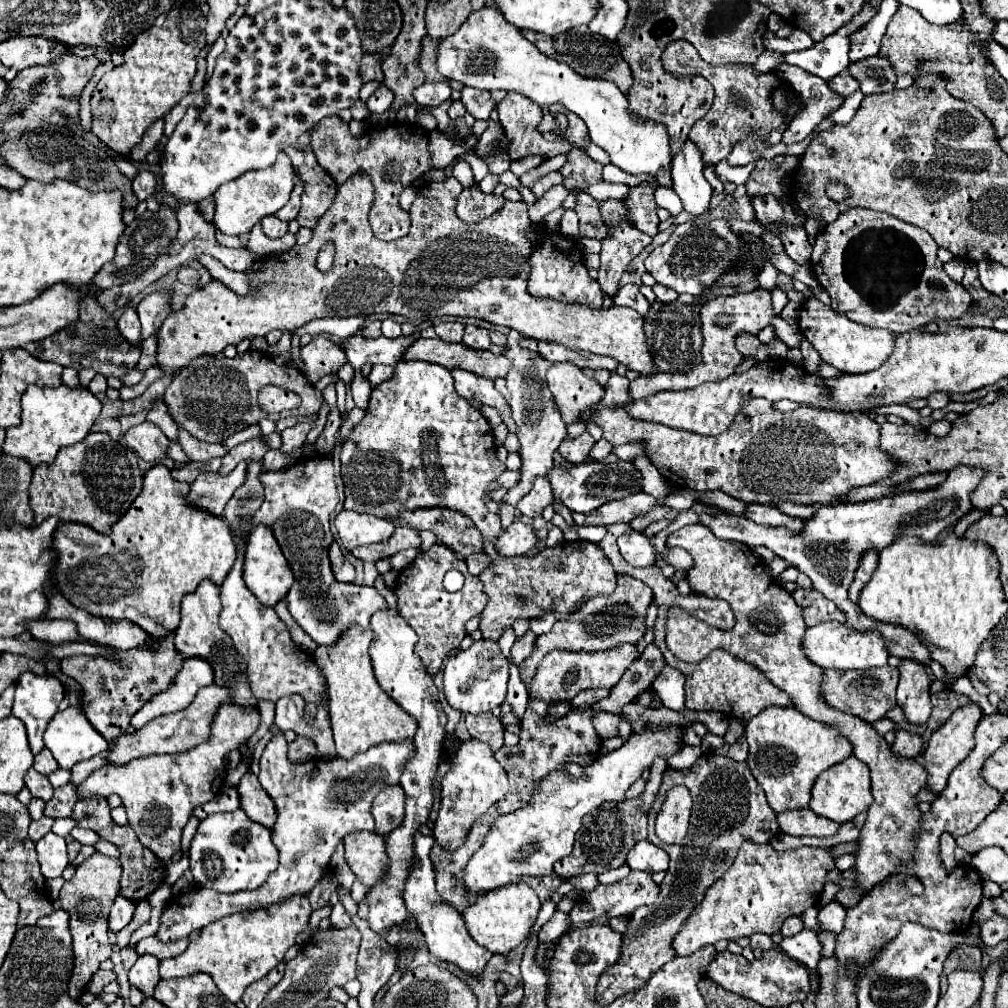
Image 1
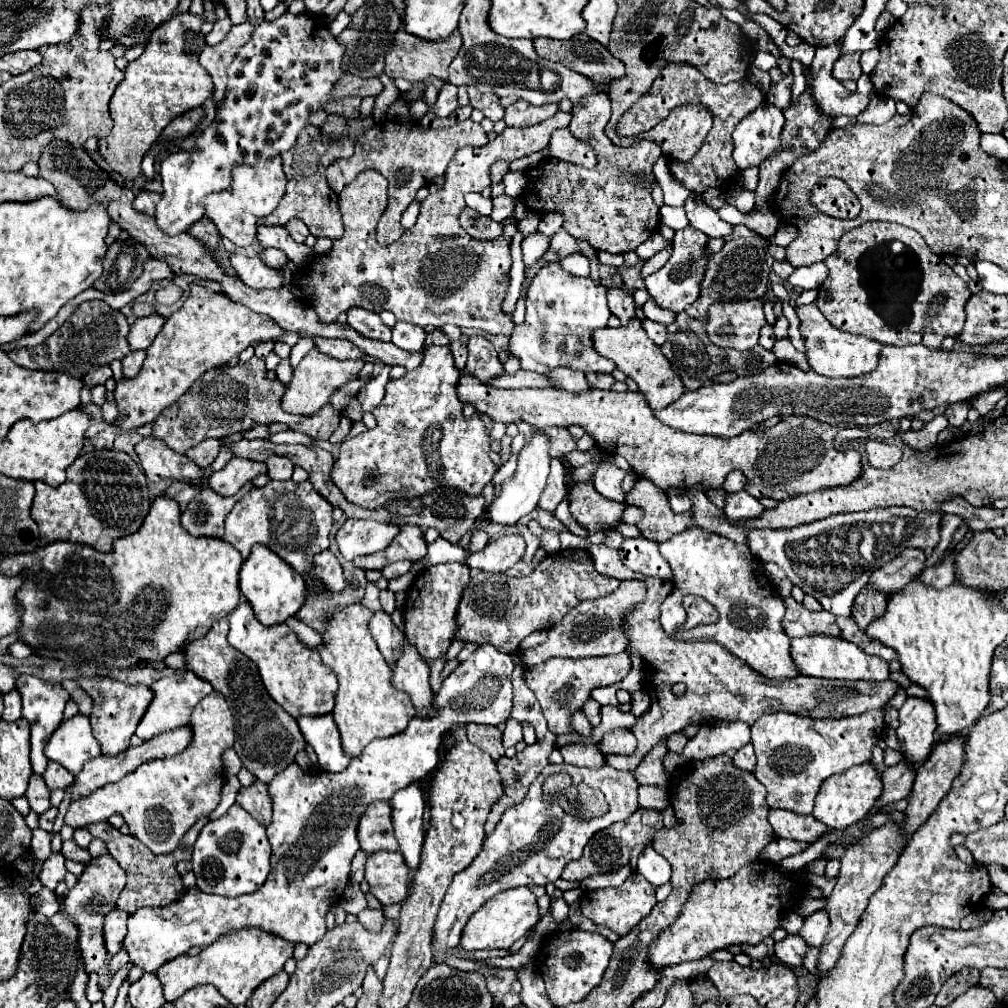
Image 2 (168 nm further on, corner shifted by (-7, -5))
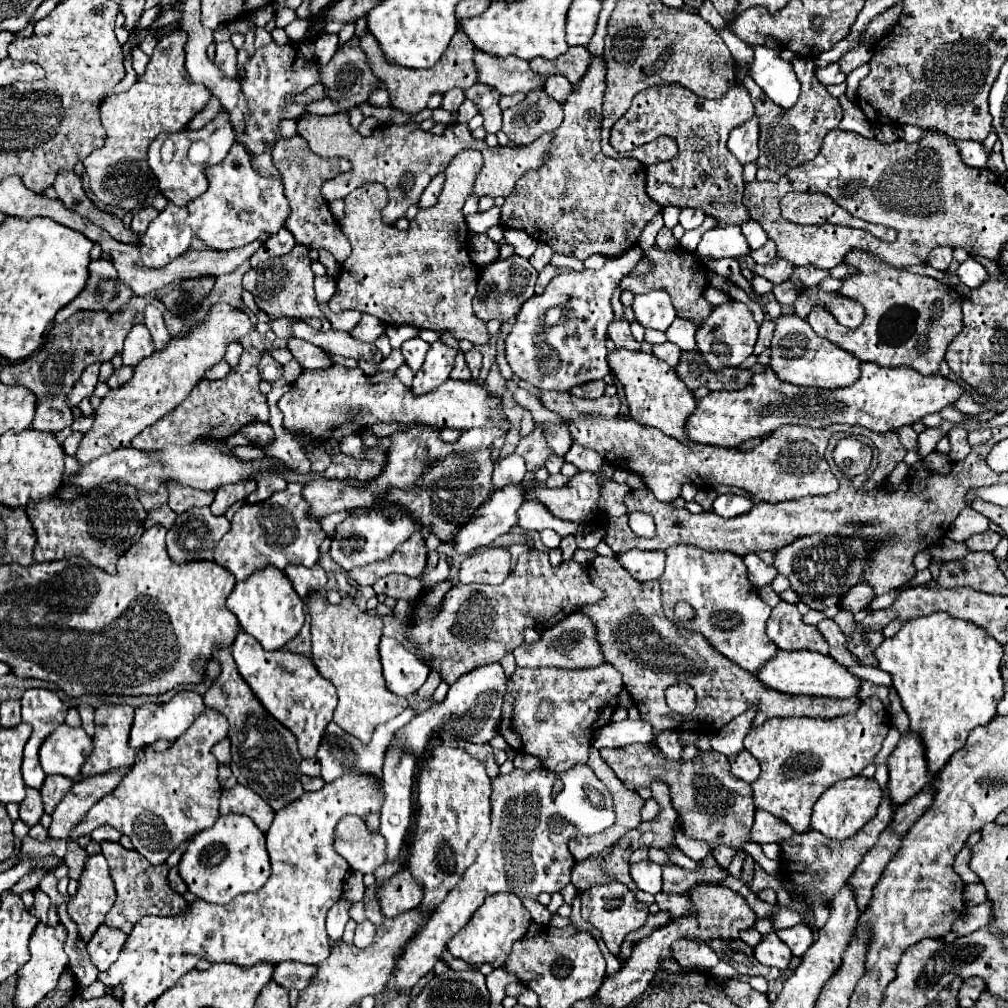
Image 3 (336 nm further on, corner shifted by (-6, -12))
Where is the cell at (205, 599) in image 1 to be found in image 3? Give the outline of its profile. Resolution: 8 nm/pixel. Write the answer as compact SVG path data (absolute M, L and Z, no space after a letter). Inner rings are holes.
M222 649L214 655L214 661L222 665L222 673L216 683L204 695L204 705L222 713L228 719L228 739L232 743L232 763L230 769L240 785L250 787L262 799L268 801L272 811L280 811L288 803L296 801L304 793L300 785L300 753L296 747L296 737L282 727L274 717L266 713L262 703L254 697L246 681L240 677L230 649Z

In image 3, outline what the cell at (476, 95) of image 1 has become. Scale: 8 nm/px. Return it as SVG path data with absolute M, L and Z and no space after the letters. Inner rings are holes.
M476 83L474 87L466 89L466 97L478 105L484 117L484 129L488 133L498 133L502 129L502 109L498 107L500 93L484 83Z

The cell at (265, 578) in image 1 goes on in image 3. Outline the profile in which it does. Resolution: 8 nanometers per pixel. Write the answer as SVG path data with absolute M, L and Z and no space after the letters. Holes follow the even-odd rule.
M266 567L256 571L248 581L238 581L226 605L230 611L234 611L240 629L252 635L266 651L278 651L292 641L300 633L306 615L304 601L296 595L296 591L292 591L292 583L282 571L276 571L276 567Z

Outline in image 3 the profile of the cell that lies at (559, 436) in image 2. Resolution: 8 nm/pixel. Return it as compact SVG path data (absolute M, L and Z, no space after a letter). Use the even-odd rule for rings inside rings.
M534 427L534 431L520 439L516 453L526 459L526 467L530 473L536 473L544 467L544 461L552 455L552 449L546 445L546 439L542 435L542 429Z

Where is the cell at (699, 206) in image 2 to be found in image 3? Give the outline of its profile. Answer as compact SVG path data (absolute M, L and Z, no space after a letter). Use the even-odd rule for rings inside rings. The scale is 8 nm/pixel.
M740 227L710 229L702 235L702 241L696 247L698 255L706 257L742 257L750 253L748 241L742 235Z

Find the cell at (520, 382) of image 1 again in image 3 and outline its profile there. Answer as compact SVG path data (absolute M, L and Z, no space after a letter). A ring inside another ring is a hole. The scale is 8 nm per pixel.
M508 485L492 493L490 501L480 505L474 515L460 527L456 539L452 539L458 553L468 555L478 547L490 545L496 537L508 533L518 521L516 511L524 503L524 487Z

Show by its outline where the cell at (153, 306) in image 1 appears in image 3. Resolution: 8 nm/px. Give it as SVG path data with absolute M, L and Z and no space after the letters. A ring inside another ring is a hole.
M142 323L134 325L124 341L124 351L122 351L124 365L136 367L144 357L150 357L154 351L156 349L154 349L150 331L146 329L146 325L142 325Z

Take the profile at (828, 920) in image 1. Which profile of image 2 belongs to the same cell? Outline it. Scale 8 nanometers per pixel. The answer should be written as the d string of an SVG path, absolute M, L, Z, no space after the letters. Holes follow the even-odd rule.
M819 910L805 918L805 926L801 928L799 936L809 946L821 946L821 940L825 940L825 932L829 932L829 916L825 916L825 910Z

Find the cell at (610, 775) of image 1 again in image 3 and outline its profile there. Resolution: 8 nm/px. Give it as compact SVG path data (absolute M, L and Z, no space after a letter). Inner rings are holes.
M576 765L560 775L546 769L514 769L510 775L498 775L492 781L492 831L486 843L480 847L476 861L466 869L458 885L446 895L422 931L408 943L402 959L396 963L392 979L386 983L384 993L378 995L380 1001L390 1001L402 991L412 991L414 985L432 971L440 953L446 949L446 943L470 921L472 913L484 903L486 895L492 893L514 893L518 897L540 895L540 893L558 893L570 883L570 871L574 857L568 851L568 841L578 833L596 835L614 825L612 797L604 783L592 773L588 765ZM556 779L564 781L564 789L554 797L552 785ZM584 785L596 787L604 793L604 809L598 807L574 807L574 815L586 819L570 819L568 791L582 789Z

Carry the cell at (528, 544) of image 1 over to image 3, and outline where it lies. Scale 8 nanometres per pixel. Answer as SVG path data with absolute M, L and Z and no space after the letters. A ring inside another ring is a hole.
M486 547L468 555L460 563L460 583L500 585L510 575L510 551L500 547Z

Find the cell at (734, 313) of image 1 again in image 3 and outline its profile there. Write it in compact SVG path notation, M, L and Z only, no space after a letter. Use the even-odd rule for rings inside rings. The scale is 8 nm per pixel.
M730 301L718 305L704 325L696 333L696 349L704 355L704 363L710 371L722 371L724 367L736 367L744 359L748 359L754 351L754 343L758 339L758 325L744 303Z

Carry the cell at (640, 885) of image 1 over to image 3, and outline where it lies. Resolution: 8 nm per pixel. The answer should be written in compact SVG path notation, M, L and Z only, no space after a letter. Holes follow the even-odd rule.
M622 883L596 885L596 887L580 893L580 897L582 897L582 917L602 933L602 939L612 955L616 955L616 951L620 951L620 943L626 939L628 933L640 929L646 923L648 905L638 901L632 895L632 891Z

